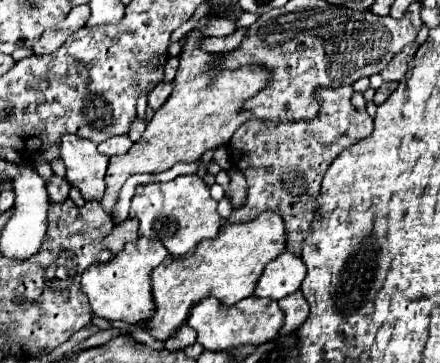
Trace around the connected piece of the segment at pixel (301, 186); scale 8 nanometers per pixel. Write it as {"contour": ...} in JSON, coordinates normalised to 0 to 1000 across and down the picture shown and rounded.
{"contour":[[[798,237],[739,248],[730,320],[707,336],[589,342],[589,331],[566,331],[548,342],[520,391],[520,424],[530,424],[534,463],[561,490],[561,545],[548,573],[525,579],[511,612],[561,612],[598,584],[630,584],[652,634],[648,689],[680,705],[711,595],[720,590],[720,540],[730,529],[734,479],[784,408],[848,364],[848,325],[834,309],[807,309],[798,264]]]}

